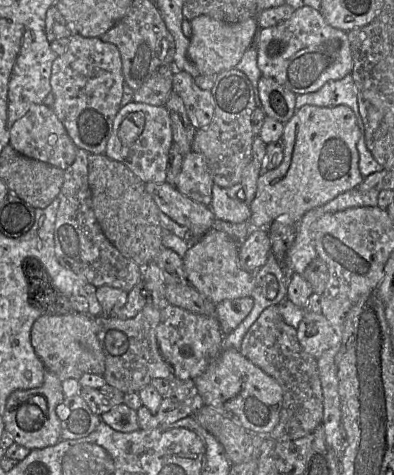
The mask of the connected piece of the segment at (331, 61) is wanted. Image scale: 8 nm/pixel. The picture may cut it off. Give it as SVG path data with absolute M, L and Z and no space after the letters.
M303 6L285 21L258 31L257 66L262 76L276 80L293 93L319 90L326 82L351 74L353 61L347 33L330 26L319 10Z

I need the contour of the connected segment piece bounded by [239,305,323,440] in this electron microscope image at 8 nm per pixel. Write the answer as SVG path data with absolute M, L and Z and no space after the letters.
M279 305L264 309L247 331L240 353L250 362L273 377L283 391L279 423L268 435L276 440L296 440L312 433L322 423L323 392L317 359L301 347L297 329L285 323Z

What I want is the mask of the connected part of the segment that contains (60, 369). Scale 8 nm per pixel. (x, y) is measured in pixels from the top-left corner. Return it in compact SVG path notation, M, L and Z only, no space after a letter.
M89 314L42 315L33 323L31 343L45 369L61 381L79 381L85 374L102 376L105 372L105 356L98 340L95 318Z

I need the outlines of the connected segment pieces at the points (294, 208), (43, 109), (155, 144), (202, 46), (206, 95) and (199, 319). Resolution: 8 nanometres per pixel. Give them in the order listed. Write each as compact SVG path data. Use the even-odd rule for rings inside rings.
M302 106L284 124L281 164L273 170L263 170L258 177L256 194L249 205L250 218L241 223L216 219L211 229L225 232L240 245L252 230L267 228L276 219L298 223L306 212L357 188L363 180L358 166L358 139L356 117L348 106Z
M44 103L31 106L13 124L9 143L20 154L58 167L63 171L74 162L78 148L53 108L46 106Z
M130 102L121 107L114 118L113 129L108 140L105 154L108 158L123 163L144 183L166 182L169 152L173 144L170 114L165 106L153 106L140 102ZM131 112L142 112L146 123L141 135L131 144L125 145L119 137L122 121Z
M200 15L190 21L192 36L187 56L201 75L218 75L224 70L235 68L243 54L250 47L257 29L255 18L238 23L226 23L207 15Z
M174 68L173 92L181 97L188 117L196 130L207 127L213 121L215 109L211 90L199 88L188 72Z
M168 303L161 309L156 337L160 353L171 366L175 378L194 380L205 372L222 351L225 335L217 316L196 314Z

